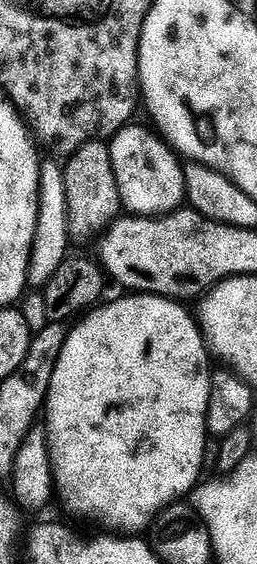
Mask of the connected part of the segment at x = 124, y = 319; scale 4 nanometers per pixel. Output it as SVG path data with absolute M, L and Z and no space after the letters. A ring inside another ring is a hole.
M130 293L127 299L118 299L115 303L107 302L91 310L81 321L69 328L66 344L60 353L56 373L52 373L52 385L46 394L44 417L49 434L50 462L53 466L53 478L57 486L62 486L66 499L78 511L86 515L99 515L110 519L118 533L142 533L146 526L153 524L159 514L171 506L181 495L189 496L199 486L198 478L202 475L202 466L206 463L206 414L210 404L210 385L212 382L212 352L197 318L185 311L181 302L163 299L160 295L149 293Z

